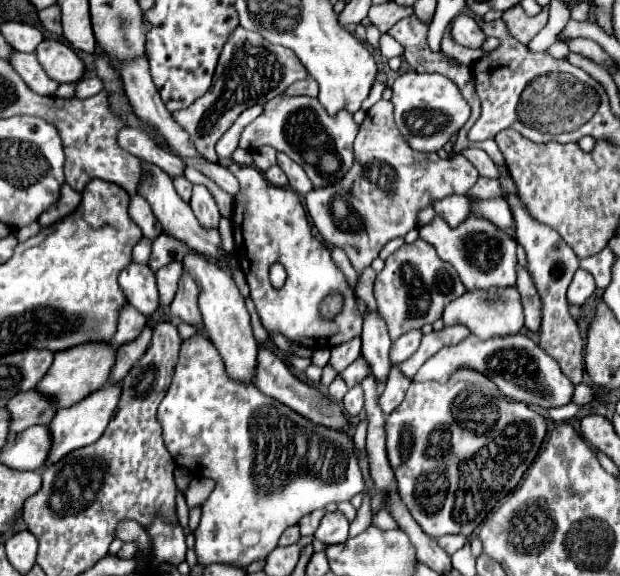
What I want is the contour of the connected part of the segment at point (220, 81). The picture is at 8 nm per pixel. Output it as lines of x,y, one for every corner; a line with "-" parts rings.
238,26
220,54
210,90
196,102
192,102
188,108
172,114
172,118
176,118
178,126
188,132
192,146
200,150
198,154
202,158
218,162
214,146
220,140
220,136
234,124
240,112
254,104
266,104
274,96
280,96
290,84
304,78
308,78
308,72
298,62
296,54
292,54
292,50
268,44
264,42
264,38
260,38
260,34

